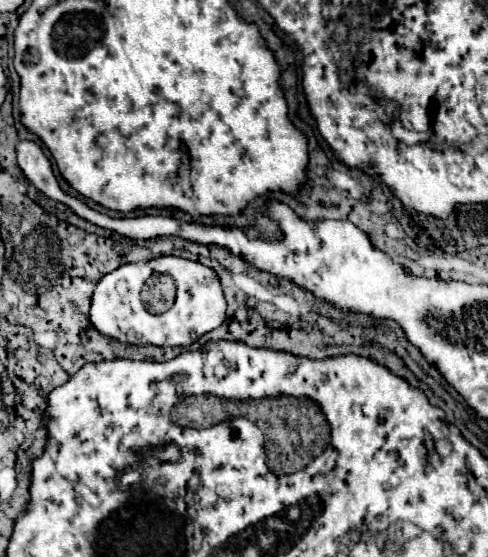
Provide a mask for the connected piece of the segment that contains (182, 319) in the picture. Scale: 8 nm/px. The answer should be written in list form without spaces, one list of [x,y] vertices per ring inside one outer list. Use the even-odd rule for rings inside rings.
[[[158,256],[148,262],[124,264],[106,274],[94,290],[90,308],[90,322],[100,334],[124,344],[154,344],[162,348],[190,346],[202,334],[216,330],[224,320],[226,300],[216,272],[180,256]],[[152,270],[168,270],[168,274],[172,274],[172,286],[176,286],[176,290],[170,290],[170,304],[160,314],[148,314],[144,302],[140,302],[140,286],[144,286],[144,278],[148,278]]]

